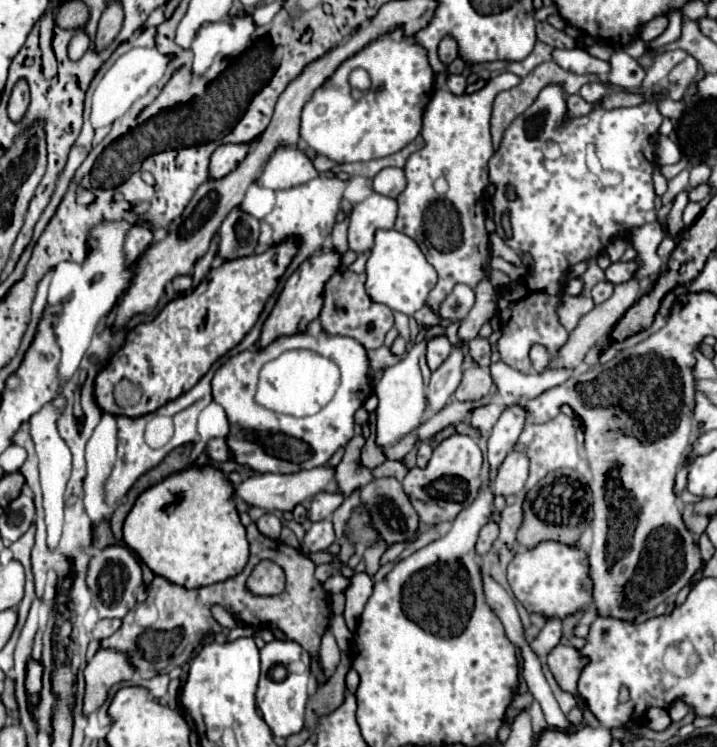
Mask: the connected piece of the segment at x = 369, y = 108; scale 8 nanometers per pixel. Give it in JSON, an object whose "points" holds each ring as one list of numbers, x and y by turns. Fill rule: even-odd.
{"points":[[384,35,364,47,360,53,344,61,336,73,314,93,314,97,304,105,300,120,300,137,318,153,336,163,350,163,350,161,370,161,378,157,392,155,406,147,414,137,420,133,422,127,422,113,434,93,434,71,428,67,428,57,424,47,416,47,414,39,400,35],[352,69,366,69,372,81,372,89,352,95,352,87,348,83,348,75]]}

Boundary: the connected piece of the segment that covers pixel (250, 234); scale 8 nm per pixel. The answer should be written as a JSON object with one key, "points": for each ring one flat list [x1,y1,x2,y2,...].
{"points":[[236,207,220,227,218,255,222,259,238,259,252,255,258,245,260,221]]}

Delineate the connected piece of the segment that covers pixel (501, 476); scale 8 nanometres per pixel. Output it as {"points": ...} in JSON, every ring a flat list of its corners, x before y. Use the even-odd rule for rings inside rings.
{"points":[[512,451,498,469,498,477,494,481,494,493,508,497,516,495,524,489,528,479,528,457,524,453]]}

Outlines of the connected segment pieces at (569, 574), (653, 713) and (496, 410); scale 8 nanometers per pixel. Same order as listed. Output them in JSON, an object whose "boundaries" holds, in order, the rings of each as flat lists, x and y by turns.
{"boundaries":[[[544,541,532,551,524,549,518,553,508,567,508,583,528,613,544,613,546,617,564,619,576,609,588,607,592,603,592,593,586,589,590,579,584,553,580,549,564,547,562,543]],[[650,707,646,711,646,723,652,731,664,731,670,727,670,717,668,717,668,711,666,709,660,709,660,707]],[[496,403,496,405,478,407,478,409,472,411,472,415,470,415,470,423,472,423,472,427,476,427,476,429,480,429,480,431,488,431,488,433,490,433,504,409,506,409,506,405,498,405,498,403]]]}

